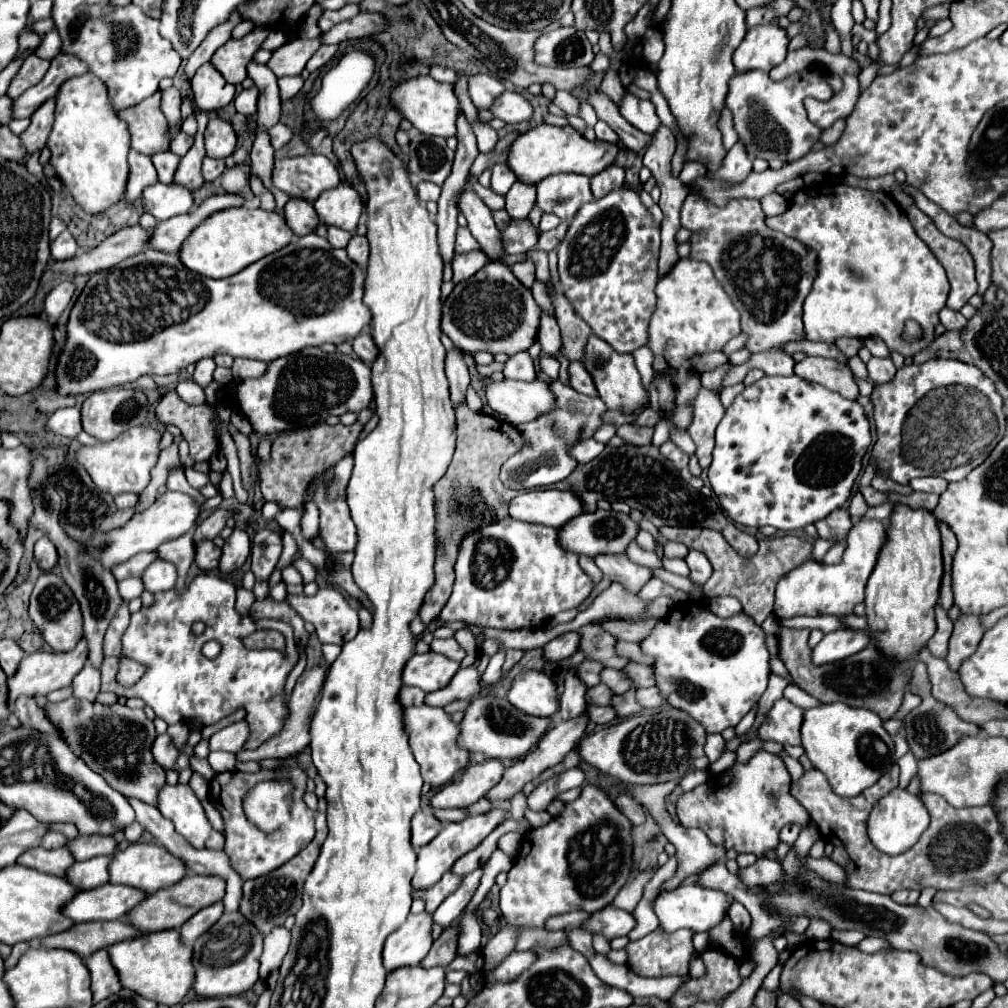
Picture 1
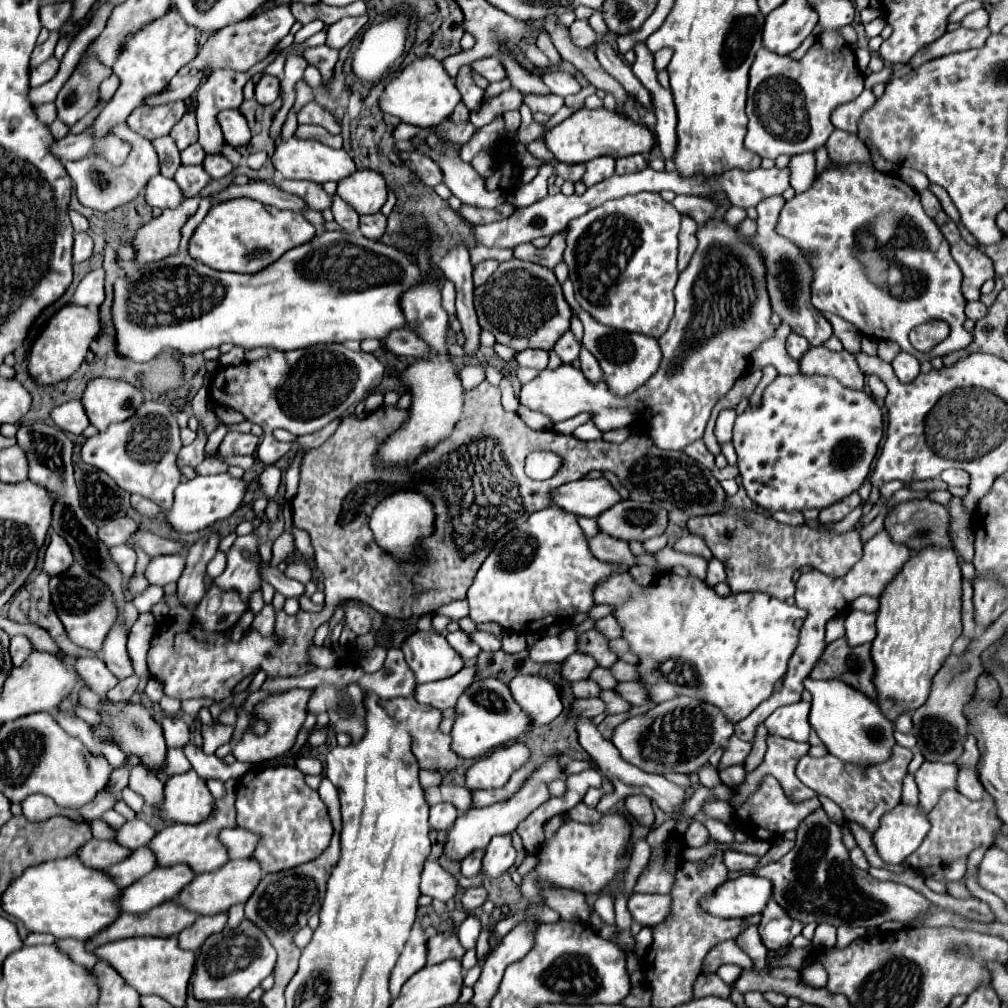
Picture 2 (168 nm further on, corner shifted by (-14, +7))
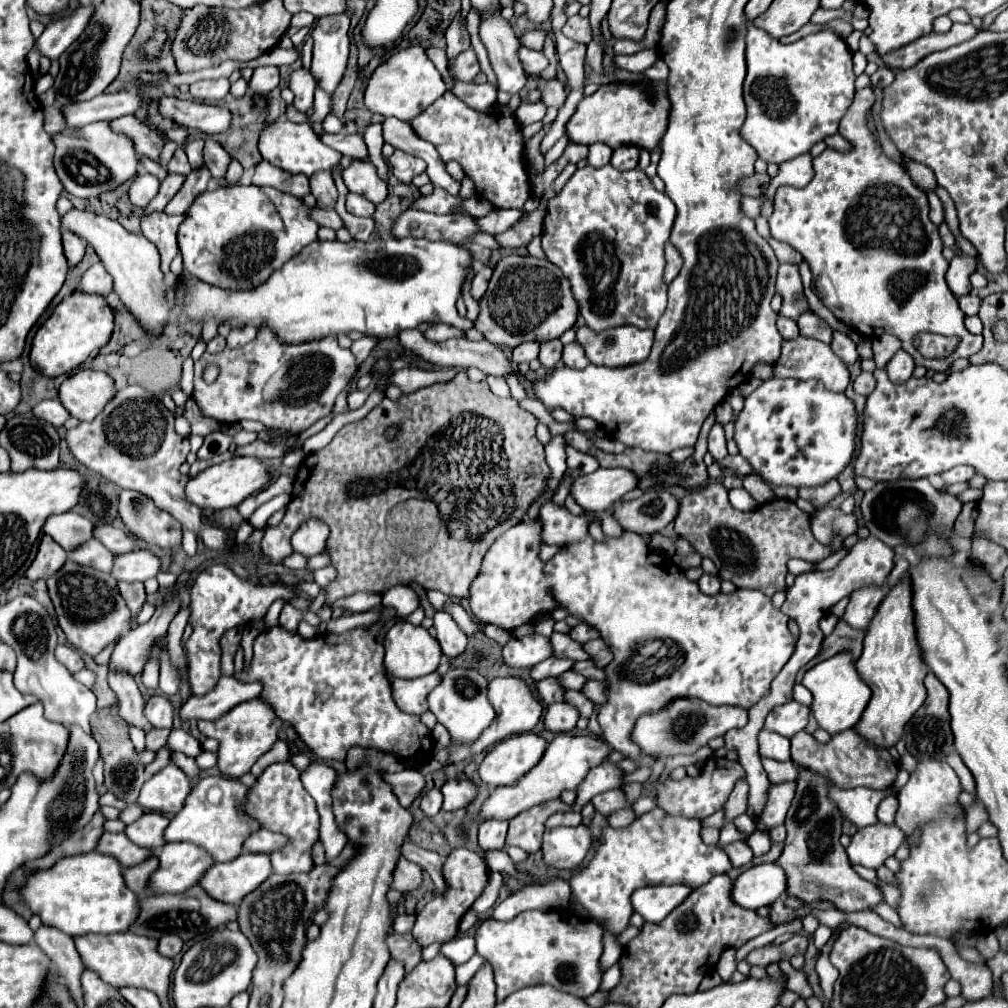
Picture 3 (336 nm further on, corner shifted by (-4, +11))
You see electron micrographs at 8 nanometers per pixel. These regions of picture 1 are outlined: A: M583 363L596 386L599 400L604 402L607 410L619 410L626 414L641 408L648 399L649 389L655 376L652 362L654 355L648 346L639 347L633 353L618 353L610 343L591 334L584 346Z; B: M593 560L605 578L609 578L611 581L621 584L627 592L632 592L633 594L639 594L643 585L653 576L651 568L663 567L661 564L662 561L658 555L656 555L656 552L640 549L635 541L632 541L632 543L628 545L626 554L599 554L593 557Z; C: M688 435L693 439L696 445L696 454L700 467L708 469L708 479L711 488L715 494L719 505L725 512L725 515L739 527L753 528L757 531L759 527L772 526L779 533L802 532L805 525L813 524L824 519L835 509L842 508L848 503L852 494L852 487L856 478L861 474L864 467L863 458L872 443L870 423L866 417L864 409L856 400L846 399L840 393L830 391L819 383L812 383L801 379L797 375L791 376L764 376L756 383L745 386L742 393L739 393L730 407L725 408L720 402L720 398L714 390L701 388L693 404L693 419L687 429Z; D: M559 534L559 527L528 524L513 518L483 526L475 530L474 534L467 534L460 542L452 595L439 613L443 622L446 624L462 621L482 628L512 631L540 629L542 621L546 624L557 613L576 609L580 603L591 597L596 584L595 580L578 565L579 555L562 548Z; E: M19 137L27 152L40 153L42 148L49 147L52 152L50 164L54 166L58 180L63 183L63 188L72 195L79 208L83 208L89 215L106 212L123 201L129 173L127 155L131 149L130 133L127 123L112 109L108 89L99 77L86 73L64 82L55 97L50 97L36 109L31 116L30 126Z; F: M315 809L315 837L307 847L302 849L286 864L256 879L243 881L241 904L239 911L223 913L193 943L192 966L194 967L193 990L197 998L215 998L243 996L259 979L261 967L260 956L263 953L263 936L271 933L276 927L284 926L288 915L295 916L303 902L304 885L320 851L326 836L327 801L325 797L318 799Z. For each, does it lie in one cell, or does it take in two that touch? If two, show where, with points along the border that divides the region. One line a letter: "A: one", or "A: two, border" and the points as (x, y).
A: two, border (631, 354), (639, 372), (643, 389), (647, 395)
B: two, border (624, 555), (632, 561), (650, 568)
C: two, border (725, 408), (714, 431), (714, 445), (708, 469)
D: one
E: two, border (55, 97), (54, 119), (45, 142), (46, 145)
F: two, border (239, 911), (261, 932), (262, 936)

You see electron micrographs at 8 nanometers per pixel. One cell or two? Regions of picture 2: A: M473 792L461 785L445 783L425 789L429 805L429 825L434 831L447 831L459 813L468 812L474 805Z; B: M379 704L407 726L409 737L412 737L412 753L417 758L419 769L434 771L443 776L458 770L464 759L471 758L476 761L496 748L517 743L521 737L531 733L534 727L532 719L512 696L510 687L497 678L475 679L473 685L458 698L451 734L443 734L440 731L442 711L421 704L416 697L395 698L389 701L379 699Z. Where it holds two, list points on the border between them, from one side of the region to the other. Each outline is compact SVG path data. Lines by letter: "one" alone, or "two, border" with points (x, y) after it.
A: two, border (429, 807), (435, 803), (447, 802), (451, 803), (459, 812)
B: two, border (451, 734), (450, 746), (463, 759)

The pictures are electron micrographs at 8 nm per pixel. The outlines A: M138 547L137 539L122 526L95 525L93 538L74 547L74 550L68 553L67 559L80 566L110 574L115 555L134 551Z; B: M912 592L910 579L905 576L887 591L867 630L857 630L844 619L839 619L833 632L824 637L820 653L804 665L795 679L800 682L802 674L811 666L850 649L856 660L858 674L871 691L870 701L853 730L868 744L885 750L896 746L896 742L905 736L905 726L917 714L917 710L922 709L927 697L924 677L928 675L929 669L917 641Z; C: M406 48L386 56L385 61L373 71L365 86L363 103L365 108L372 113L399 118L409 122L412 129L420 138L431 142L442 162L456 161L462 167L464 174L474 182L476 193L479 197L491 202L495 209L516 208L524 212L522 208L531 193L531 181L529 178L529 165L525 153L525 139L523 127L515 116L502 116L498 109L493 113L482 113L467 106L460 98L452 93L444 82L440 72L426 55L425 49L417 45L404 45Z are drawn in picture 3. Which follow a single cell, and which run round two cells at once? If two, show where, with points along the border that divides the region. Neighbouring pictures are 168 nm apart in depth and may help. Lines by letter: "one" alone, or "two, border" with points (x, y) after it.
A: two, border (93, 538), (97, 539), (115, 554)
B: two, border (867, 630), (863, 638), (860, 654), (855, 659)
C: two, border (449, 90), (440, 95), (409, 122)

